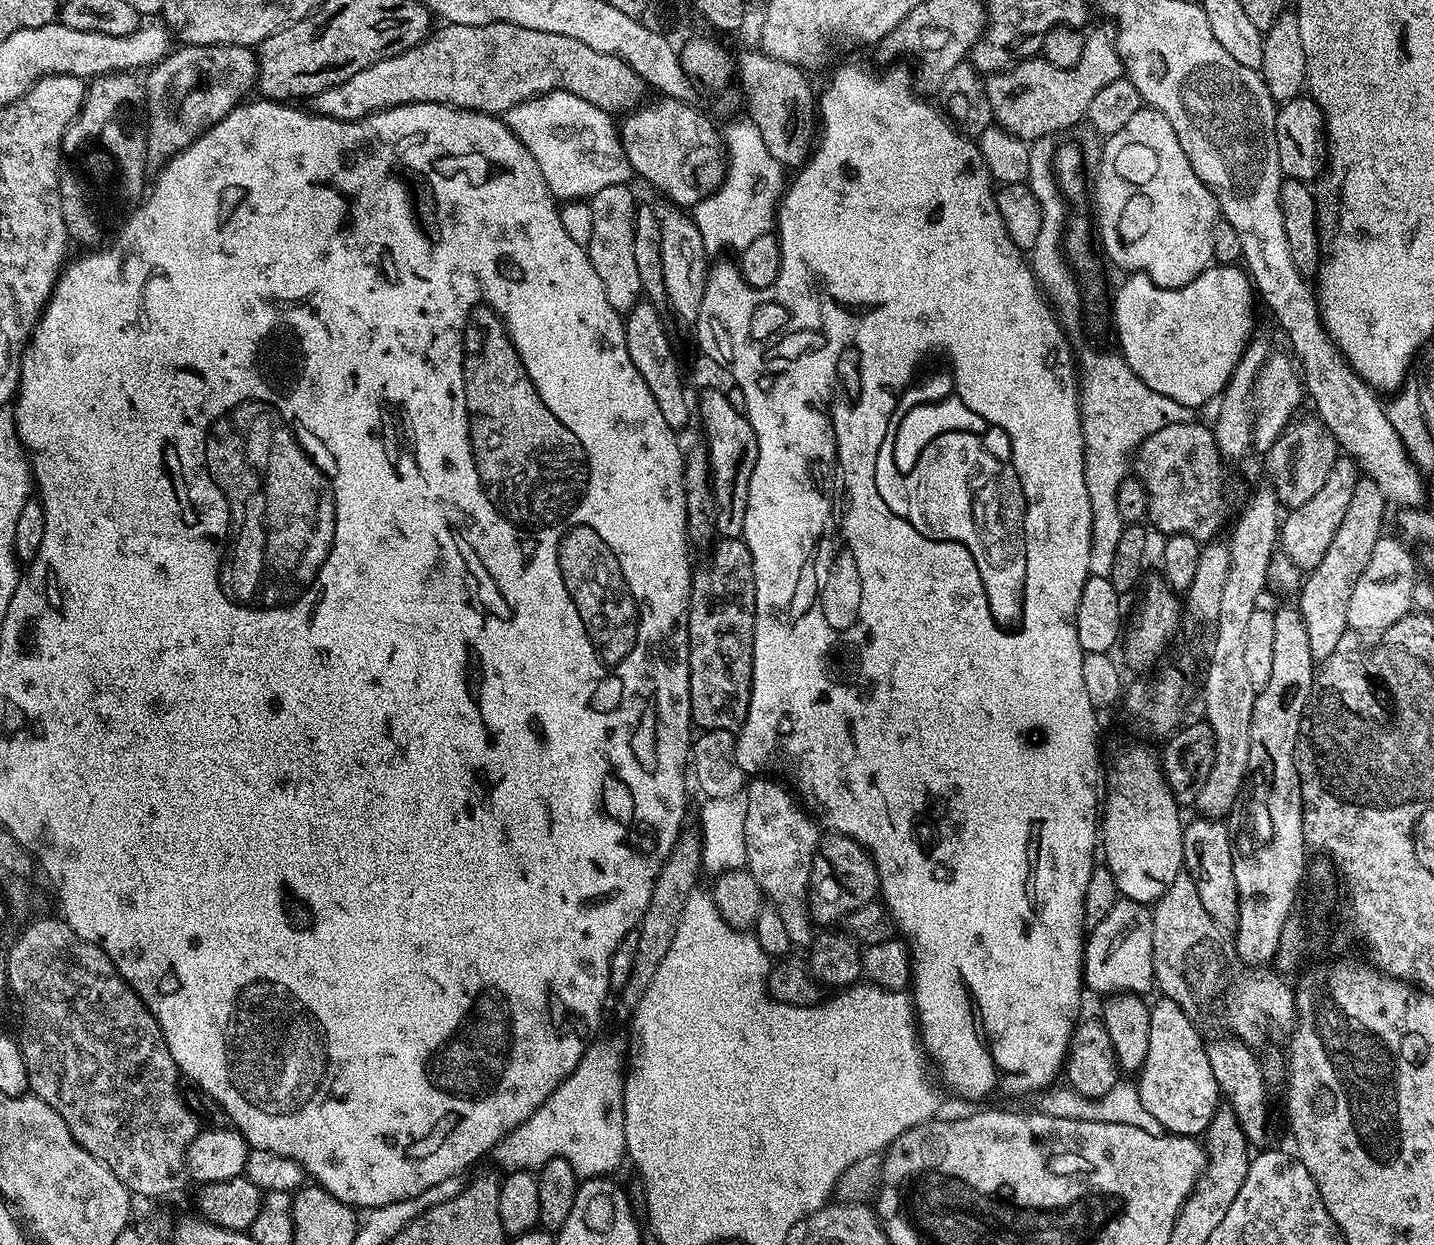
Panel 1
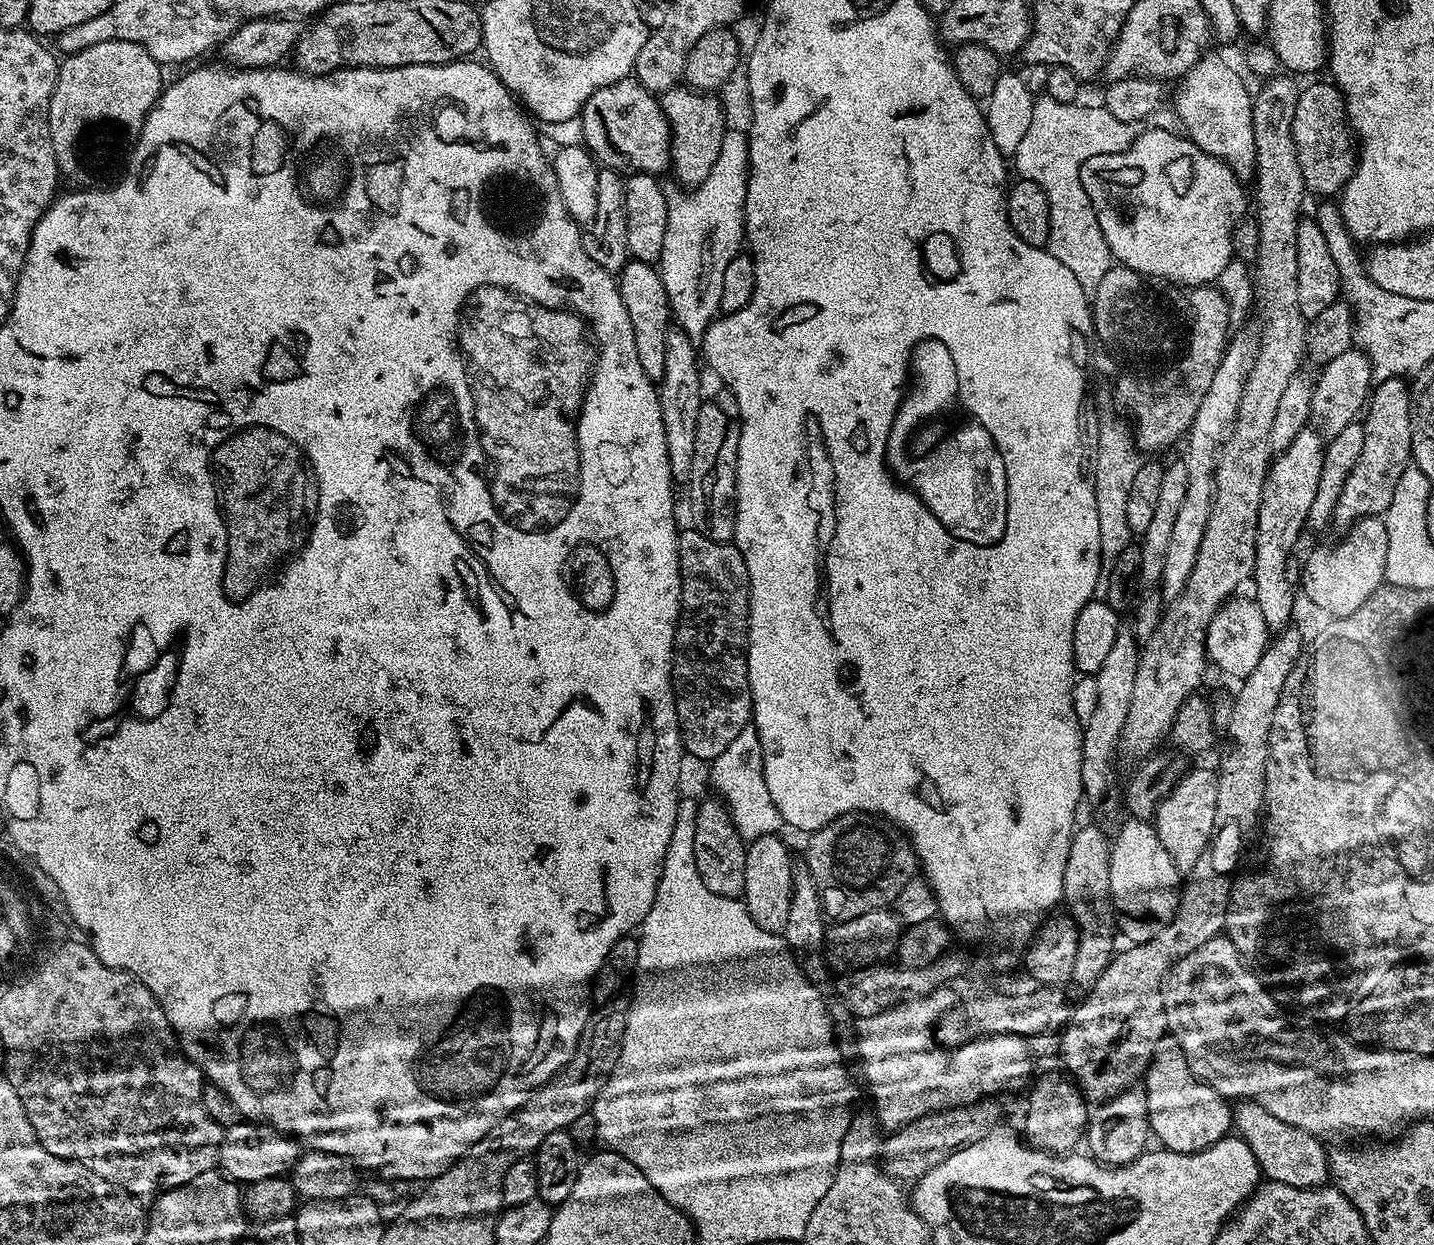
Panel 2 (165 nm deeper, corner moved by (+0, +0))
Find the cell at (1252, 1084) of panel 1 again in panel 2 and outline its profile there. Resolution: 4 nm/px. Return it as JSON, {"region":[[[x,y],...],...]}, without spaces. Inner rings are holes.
{"region":[[[1241,1100],[1235,1105],[1232,1122],[1235,1135],[1244,1140],[1246,1146],[1250,1146],[1261,1173],[1268,1180],[1299,1188],[1323,1188],[1329,1183],[1329,1149],[1324,1148],[1325,1141],[1321,1137],[1290,1126],[1282,1122],[1282,1118],[1274,1118],[1274,1114],[1270,1114],[1253,1100]]]}

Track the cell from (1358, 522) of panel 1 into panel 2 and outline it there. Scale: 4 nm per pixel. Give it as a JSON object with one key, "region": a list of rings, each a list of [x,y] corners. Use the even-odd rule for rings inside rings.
{"region":[[[1403,379],[1381,380],[1373,387],[1366,411],[1362,416],[1366,442],[1362,445],[1362,454],[1358,462],[1354,462],[1354,470],[1350,470],[1350,478],[1346,478],[1346,486],[1342,486],[1342,494],[1338,497],[1338,506],[1334,506],[1334,514],[1330,521],[1331,527],[1347,530],[1367,516],[1383,517],[1384,511],[1394,498],[1394,490],[1398,487],[1398,478],[1413,463],[1412,458],[1412,397],[1410,388]]]}

